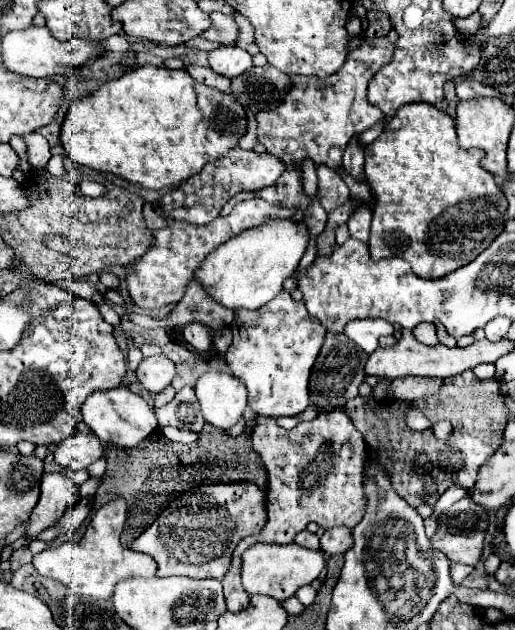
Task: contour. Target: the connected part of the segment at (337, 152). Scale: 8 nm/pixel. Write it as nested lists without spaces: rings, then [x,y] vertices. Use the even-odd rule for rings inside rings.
[[[386,35],[384,37],[364,37],[360,41],[360,45],[348,53],[348,59],[346,59],[344,67],[336,75],[330,75],[326,79],[304,77],[304,75],[290,75],[290,83],[292,85],[290,85],[290,91],[284,95],[282,103],[274,111],[256,113],[258,141],[266,147],[266,151],[270,155],[278,157],[286,165],[286,171],[276,181],[276,185],[272,185],[270,189],[260,191],[260,197],[264,201],[282,205],[286,209],[306,211],[312,205],[312,199],[304,193],[304,185],[302,185],[302,161],[310,159],[314,165],[326,165],[326,167],[338,171],[342,167],[342,153],[344,153],[346,145],[350,143],[350,139],[354,135],[370,129],[372,125],[386,121],[386,115],[378,107],[368,105],[368,101],[364,99],[364,95],[366,95],[368,81],[372,79],[372,75],[376,71],[380,71],[384,65],[388,65],[388,61],[392,61],[392,53],[394,53],[394,43]]]

